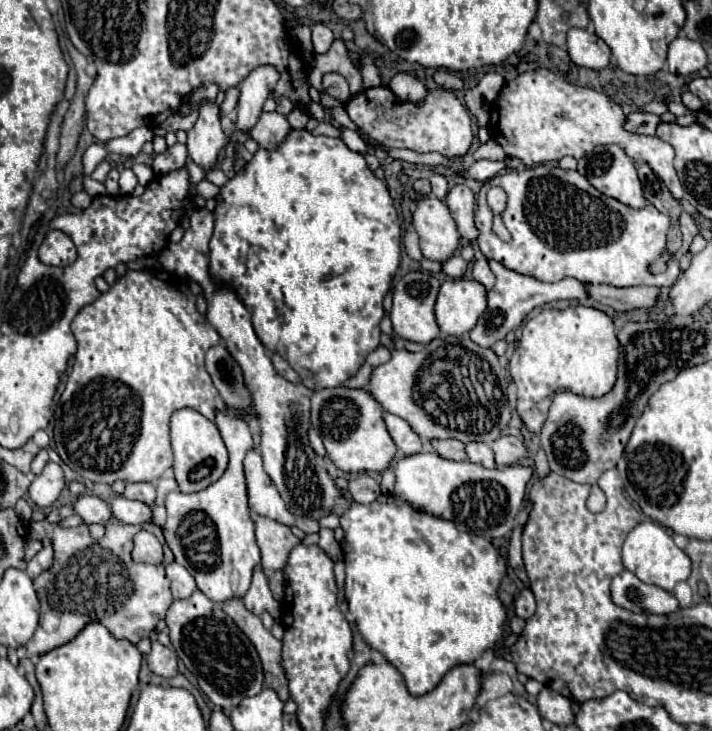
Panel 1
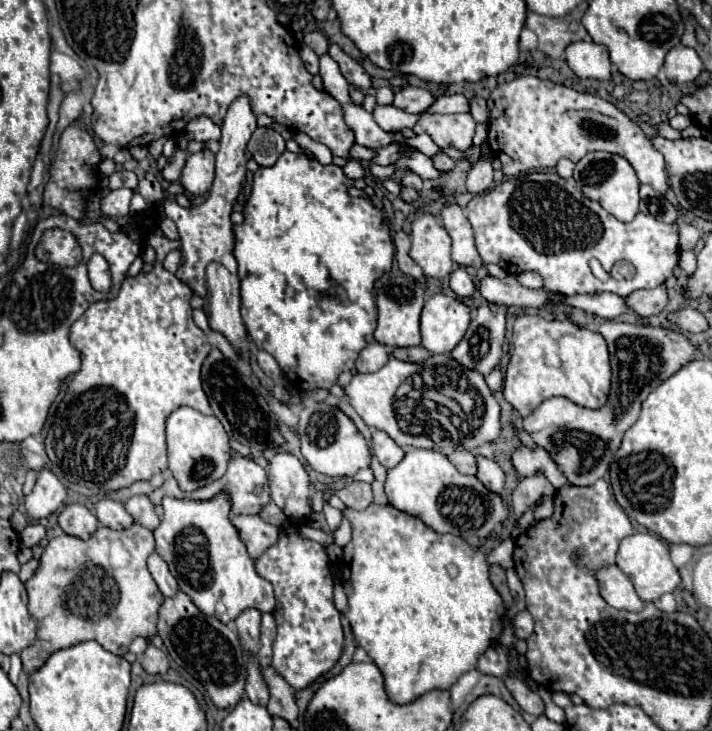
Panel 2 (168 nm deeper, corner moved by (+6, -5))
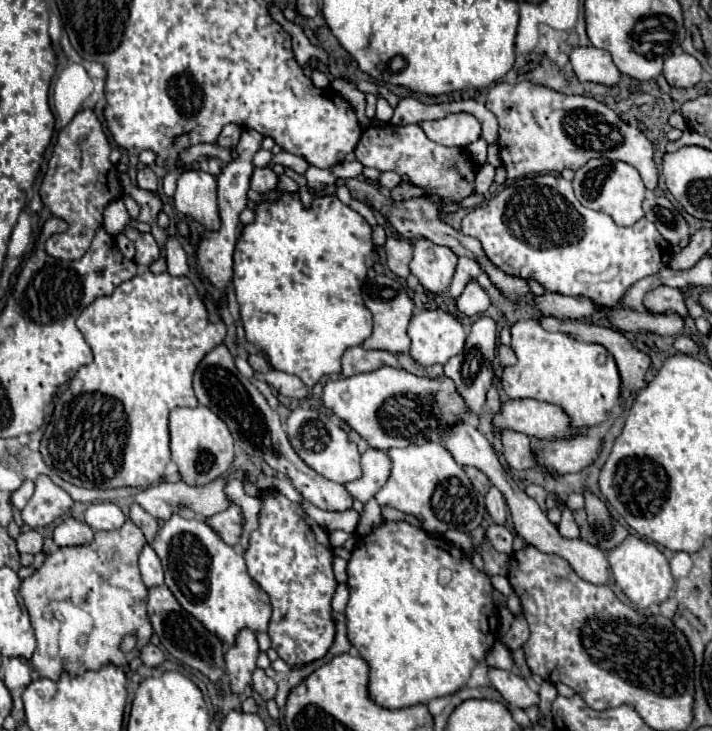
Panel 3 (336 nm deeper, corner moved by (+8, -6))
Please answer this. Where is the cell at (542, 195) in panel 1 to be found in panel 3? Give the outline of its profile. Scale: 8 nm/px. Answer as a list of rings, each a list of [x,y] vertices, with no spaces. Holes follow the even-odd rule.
[[[554,175],[524,177],[506,185],[484,207],[470,211],[462,219],[462,233],[480,239],[488,259],[508,275],[534,279],[550,293],[584,295],[606,307],[616,307],[636,281],[658,273],[666,265],[666,247],[662,245],[662,237],[658,243],[658,229],[648,219],[640,219],[632,227],[620,227],[606,213],[582,207],[572,191],[572,183]]]

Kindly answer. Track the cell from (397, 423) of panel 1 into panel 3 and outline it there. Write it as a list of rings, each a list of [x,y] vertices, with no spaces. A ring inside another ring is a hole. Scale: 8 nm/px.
[[[366,449],[362,453],[362,477],[346,485],[350,495],[360,503],[372,499],[384,485],[390,475],[390,457],[384,451]]]

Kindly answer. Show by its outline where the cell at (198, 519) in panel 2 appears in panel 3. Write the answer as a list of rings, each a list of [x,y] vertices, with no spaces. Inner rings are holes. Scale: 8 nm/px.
[[[174,513],[160,527],[152,549],[164,565],[166,587],[176,601],[224,645],[234,645],[236,635],[242,629],[260,631],[268,627],[270,601],[266,599],[266,593],[248,575],[242,553],[222,543],[206,523],[184,519]]]

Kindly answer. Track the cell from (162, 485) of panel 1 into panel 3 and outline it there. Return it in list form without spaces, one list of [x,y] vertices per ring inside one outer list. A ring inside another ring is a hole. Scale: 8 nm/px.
[[[216,479],[204,487],[190,487],[184,481],[180,483],[158,483],[144,491],[138,491],[132,501],[138,503],[146,513],[156,519],[170,519],[172,513],[180,511],[180,507],[188,507],[198,515],[210,517],[228,507],[228,499],[224,495],[224,479]]]

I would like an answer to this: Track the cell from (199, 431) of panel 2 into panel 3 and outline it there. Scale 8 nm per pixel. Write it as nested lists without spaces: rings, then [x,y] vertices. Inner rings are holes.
[[[198,405],[194,409],[176,407],[170,413],[170,449],[172,461],[178,465],[182,479],[192,487],[202,487],[224,475],[234,461],[234,439],[228,425],[212,413],[208,407]]]

